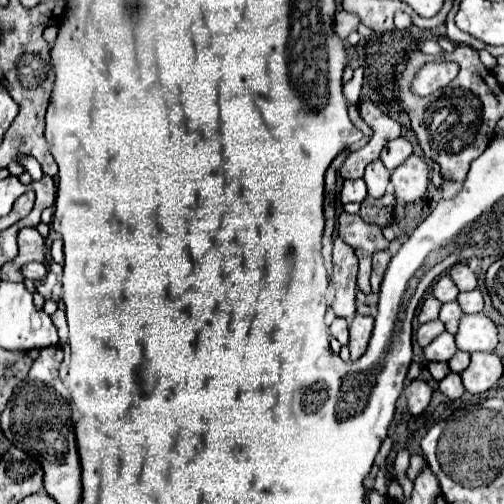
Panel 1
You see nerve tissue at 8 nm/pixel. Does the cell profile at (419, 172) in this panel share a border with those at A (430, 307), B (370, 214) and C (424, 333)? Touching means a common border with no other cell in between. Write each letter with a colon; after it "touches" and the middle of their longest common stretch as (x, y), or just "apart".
A: apart
B: touches (393, 194)
C: apart

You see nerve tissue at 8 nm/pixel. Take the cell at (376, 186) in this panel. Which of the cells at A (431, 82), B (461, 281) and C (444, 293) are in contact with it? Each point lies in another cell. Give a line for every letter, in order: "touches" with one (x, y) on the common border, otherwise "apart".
A: apart
B: apart
C: apart

